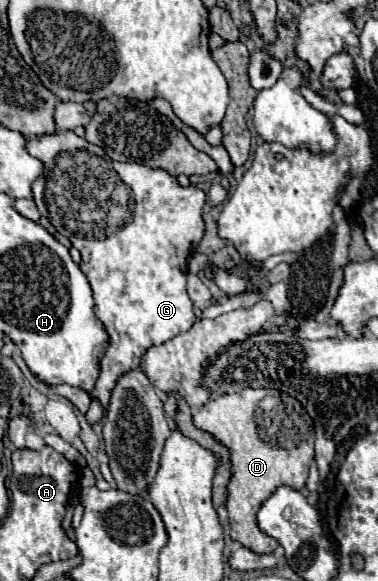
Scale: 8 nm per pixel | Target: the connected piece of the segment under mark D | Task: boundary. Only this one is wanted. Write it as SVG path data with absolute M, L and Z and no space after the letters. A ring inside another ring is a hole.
M244 389L240 393L222 395L206 403L192 417L194 425L210 433L230 451L230 471L226 511L230 517L230 537L246 549L266 555L278 543L260 533L256 527L256 511L280 485L300 491L308 479L308 467L314 461L314 425L304 407L290 395L276 389ZM268 443L288 443L288 449L270 447Z

